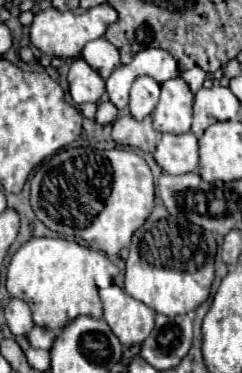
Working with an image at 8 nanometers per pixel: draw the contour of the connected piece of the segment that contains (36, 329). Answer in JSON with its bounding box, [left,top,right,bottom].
[27,326,55,350]

